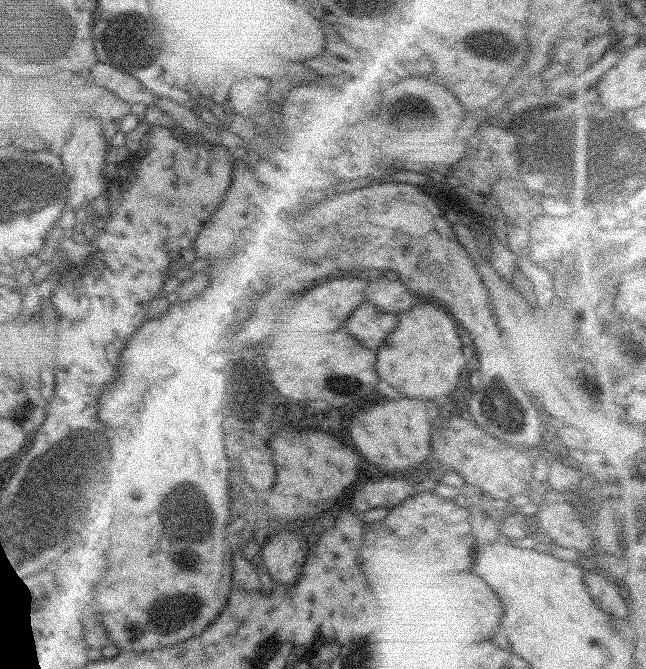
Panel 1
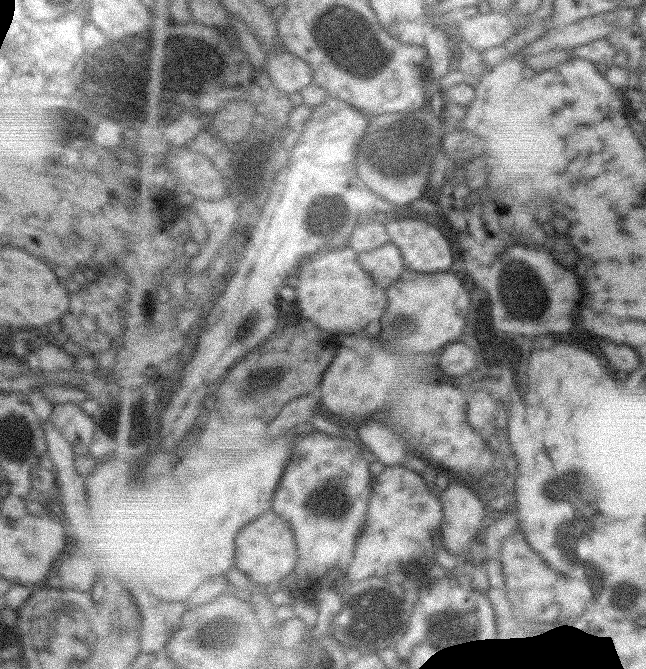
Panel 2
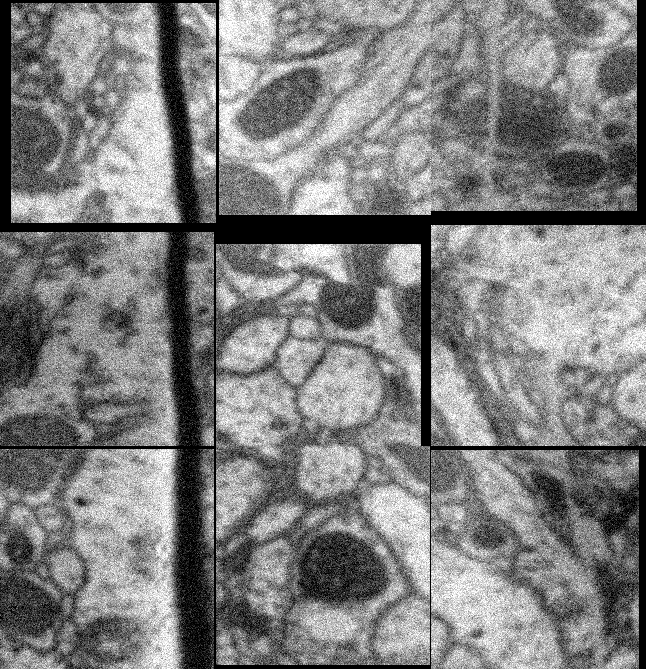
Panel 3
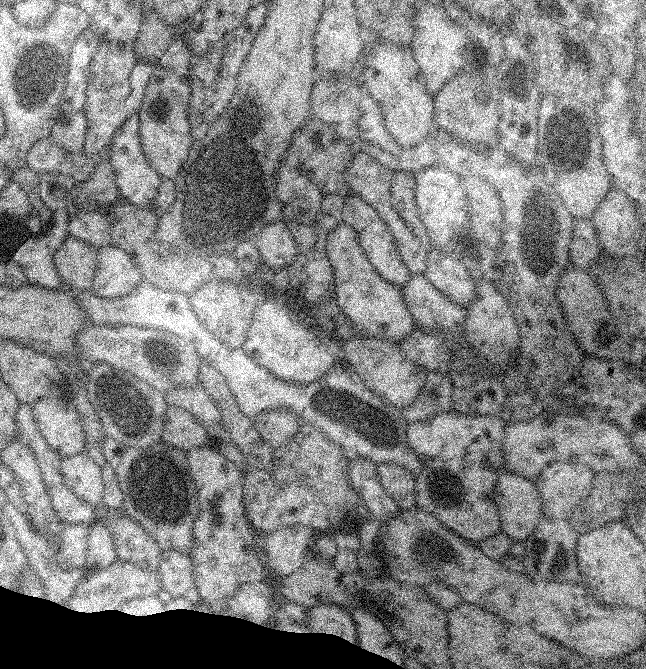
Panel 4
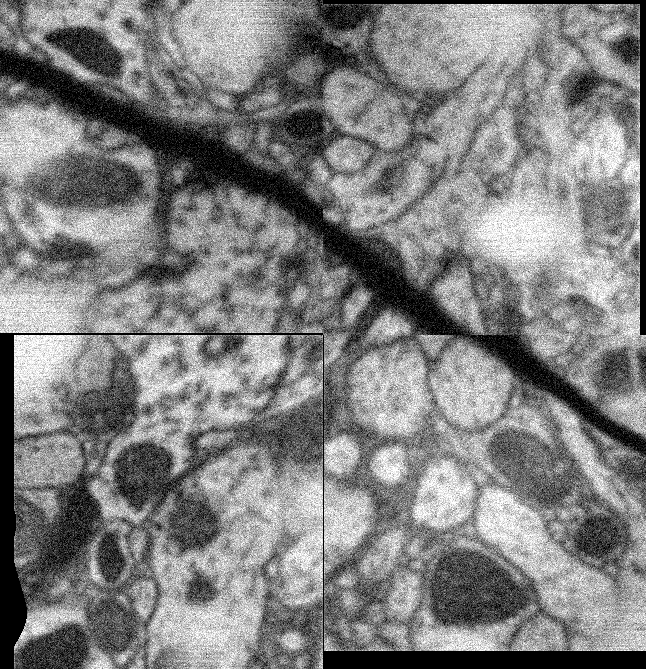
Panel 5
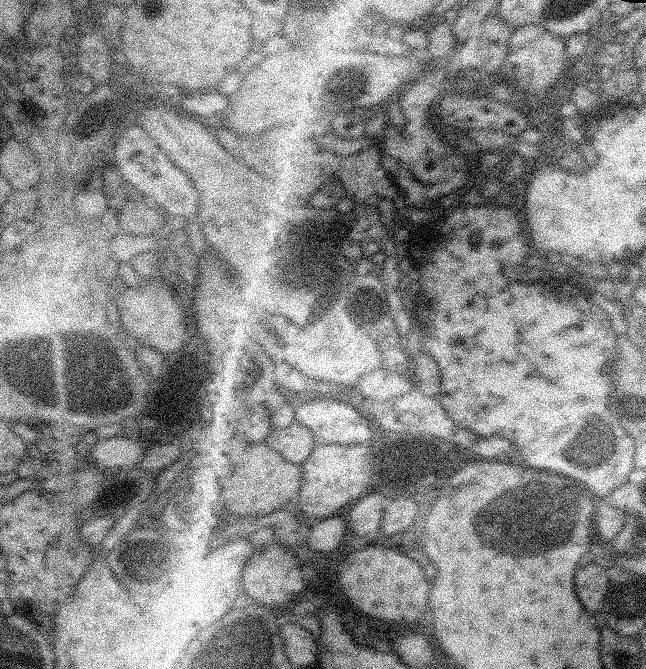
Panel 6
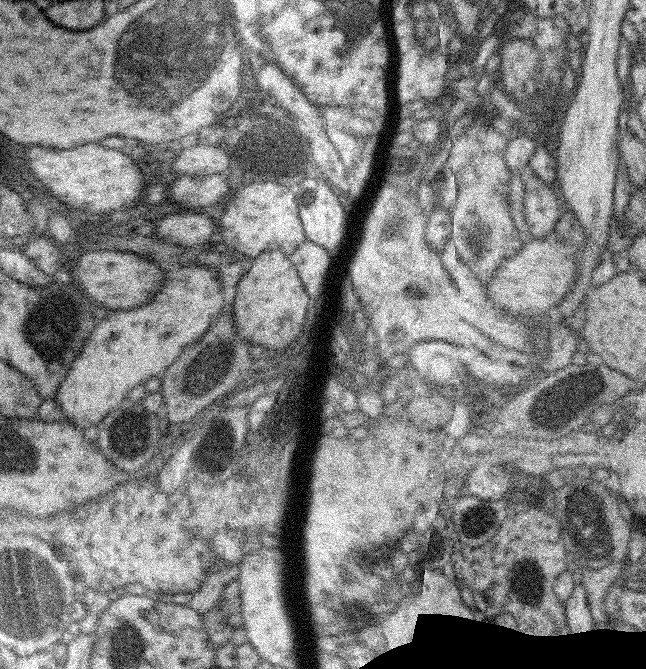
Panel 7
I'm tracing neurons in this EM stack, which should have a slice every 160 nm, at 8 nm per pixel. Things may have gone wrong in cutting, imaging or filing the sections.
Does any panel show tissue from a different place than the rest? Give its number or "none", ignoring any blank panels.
4

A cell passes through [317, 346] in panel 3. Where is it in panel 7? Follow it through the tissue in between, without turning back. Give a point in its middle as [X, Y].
[312, 264]

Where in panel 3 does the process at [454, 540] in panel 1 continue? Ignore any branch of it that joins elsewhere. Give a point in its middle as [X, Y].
[343, 578]

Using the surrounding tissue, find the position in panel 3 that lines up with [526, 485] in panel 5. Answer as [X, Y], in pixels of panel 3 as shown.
[416, 469]

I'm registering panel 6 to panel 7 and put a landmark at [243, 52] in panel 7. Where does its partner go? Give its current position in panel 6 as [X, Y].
[515, 463]

